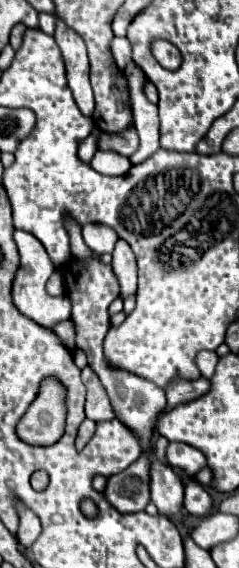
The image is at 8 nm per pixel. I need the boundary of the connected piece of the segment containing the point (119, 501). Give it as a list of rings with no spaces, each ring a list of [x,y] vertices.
[[[156,426],[152,430],[150,448],[146,448],[136,462],[132,462],[126,470],[108,478],[108,486],[104,496],[112,502],[120,512],[140,512],[150,502],[150,468],[152,468],[152,452],[156,448],[156,440],[160,438]]]

